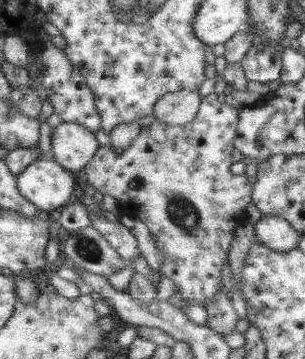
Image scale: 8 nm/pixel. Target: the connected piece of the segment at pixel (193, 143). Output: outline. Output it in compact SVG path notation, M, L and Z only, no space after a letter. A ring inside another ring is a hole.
M213 92L201 97L201 104L196 118L183 126L166 124L155 119L151 124L145 124L142 133L130 148L116 154L109 144L100 147L97 155L85 166L89 184L108 194L118 201L121 213L135 219L143 220L152 229L158 239L160 249L166 255L166 262L160 273L172 280L178 290L169 300L180 307L188 301L205 306L216 290L218 276L222 266L222 256L228 250L228 244L234 240L234 228L244 220L244 206L251 202L252 184L243 174L232 176L228 172L230 154L232 154L232 138L236 139L238 109L225 103Z

